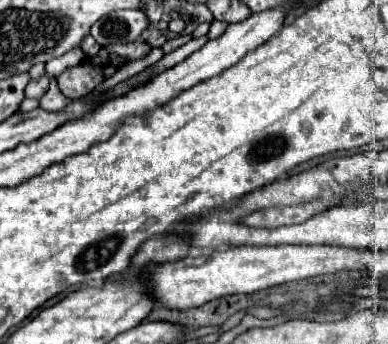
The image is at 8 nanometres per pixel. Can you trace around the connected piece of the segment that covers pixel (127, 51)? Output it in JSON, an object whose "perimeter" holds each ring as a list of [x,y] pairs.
{"perimeter":[[[125,42],[125,44],[111,44],[103,46],[101,52],[93,58],[83,60],[81,64],[67,68],[59,78],[61,92],[69,98],[83,98],[85,94],[93,92],[103,80],[111,78],[121,66],[141,60],[151,52],[151,46],[147,42]]]}

